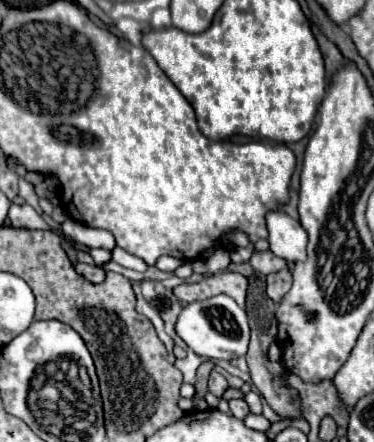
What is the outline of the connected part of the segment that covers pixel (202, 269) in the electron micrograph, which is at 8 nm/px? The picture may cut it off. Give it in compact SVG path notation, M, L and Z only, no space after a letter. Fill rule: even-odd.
M221 248L221 250L217 250L213 256L209 256L205 260L195 260L193 262L193 272L203 274L203 276L213 276L217 272L225 272L229 268L229 264L231 264L231 258L229 258L227 250Z

